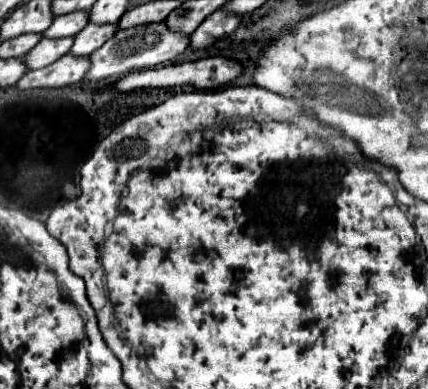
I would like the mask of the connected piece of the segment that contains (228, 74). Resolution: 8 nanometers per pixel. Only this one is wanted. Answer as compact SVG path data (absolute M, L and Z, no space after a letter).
M208 57L208 59L194 61L194 63L168 65L168 67L146 69L146 71L134 71L134 73L128 73L124 79L120 79L114 87L118 91L132 91L132 89L138 89L138 87L174 87L174 85L192 85L196 89L218 89L218 87L228 85L234 79L238 79L242 75L242 71L244 71L244 67L234 59Z

